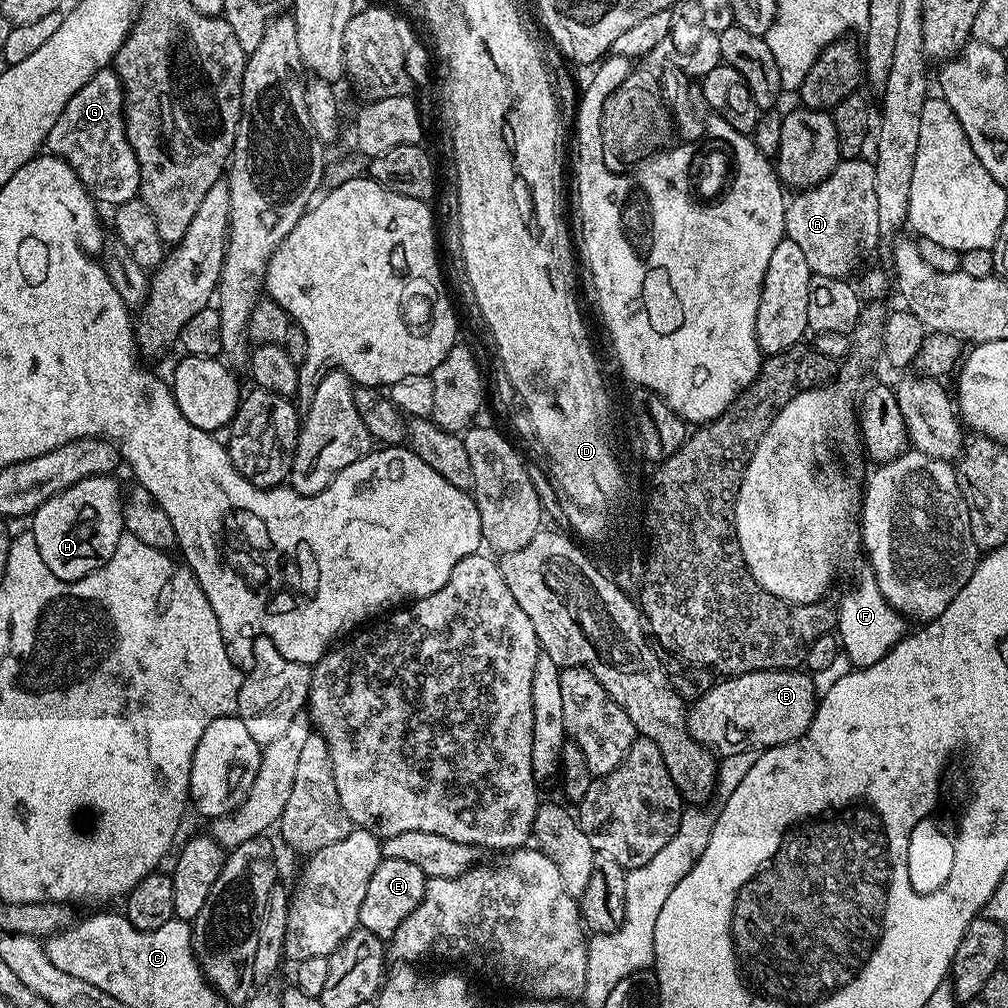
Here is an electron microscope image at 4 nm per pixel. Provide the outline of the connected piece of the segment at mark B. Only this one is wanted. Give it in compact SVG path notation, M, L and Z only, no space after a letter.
M807 671L747 672L741 676L721 679L721 681L721 684L720 681L713 683L711 690L706 695L698 697L686 712L688 733L705 748L715 749L721 757L733 756L739 752L747 753L748 748L763 750L796 740L804 735L804 731L810 726L816 713L818 693L812 676Z

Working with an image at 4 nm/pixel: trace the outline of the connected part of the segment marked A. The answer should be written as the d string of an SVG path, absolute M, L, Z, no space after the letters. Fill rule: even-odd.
M841 159L820 184L797 191L784 210L787 239L798 242L810 270L818 276L851 277L852 271L880 244L878 201L874 190L875 163L871 159Z

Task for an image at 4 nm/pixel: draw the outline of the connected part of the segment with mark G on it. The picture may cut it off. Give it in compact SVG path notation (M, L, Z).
M111 67L94 74L66 102L66 110L58 114L58 122L50 130L46 148L71 166L84 189L101 205L125 204L139 197L140 167L124 125L124 87L119 74Z

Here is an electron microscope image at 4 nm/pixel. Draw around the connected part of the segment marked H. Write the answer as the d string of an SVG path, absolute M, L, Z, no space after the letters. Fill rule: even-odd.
M115 475L91 476L82 478L74 486L62 490L54 498L50 498L30 517L30 531L32 537L38 542L38 554L40 560L46 562L50 574L65 582L79 582L87 573L98 570L111 558L118 546L121 536L125 535L124 530L124 505L122 499L122 488L116 481Z

